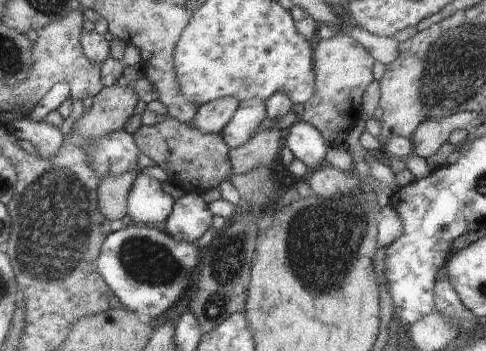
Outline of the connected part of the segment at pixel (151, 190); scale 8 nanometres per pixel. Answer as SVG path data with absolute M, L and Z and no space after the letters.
M150 172L138 174L129 200L129 216L133 224L164 224L173 215L177 198L168 194L162 183L150 176Z

